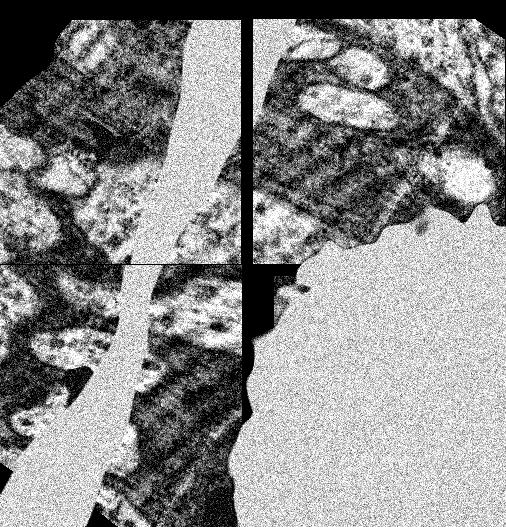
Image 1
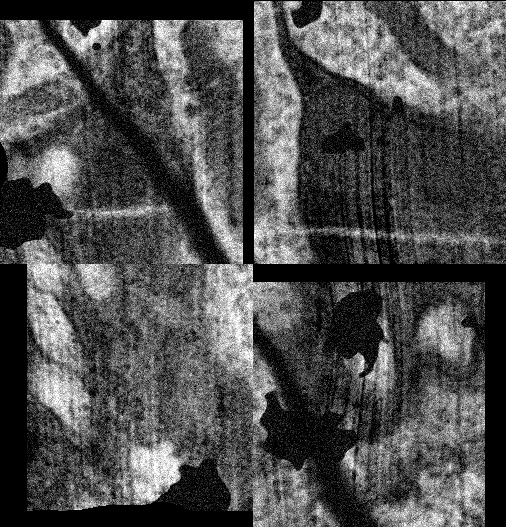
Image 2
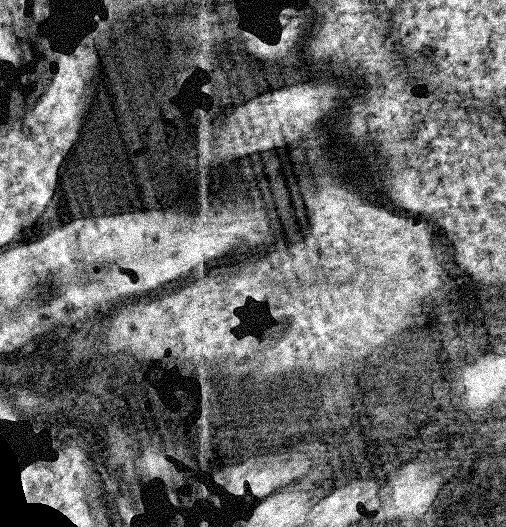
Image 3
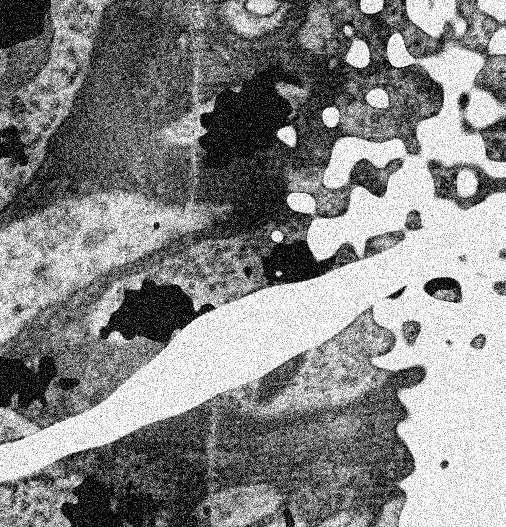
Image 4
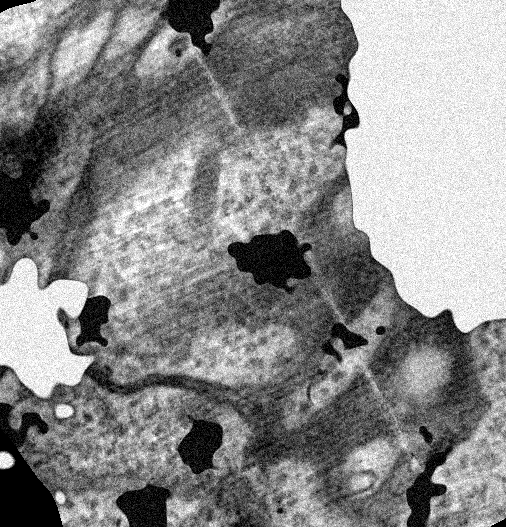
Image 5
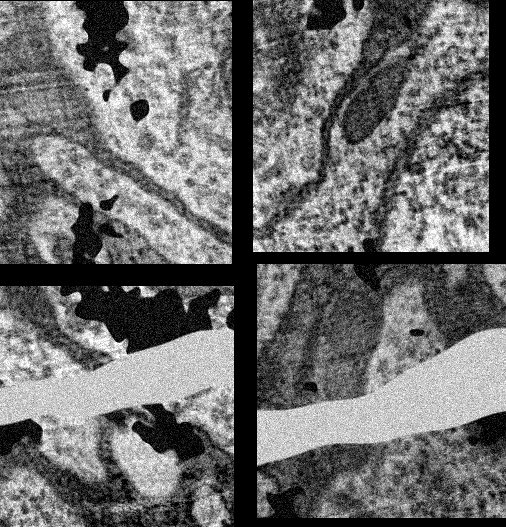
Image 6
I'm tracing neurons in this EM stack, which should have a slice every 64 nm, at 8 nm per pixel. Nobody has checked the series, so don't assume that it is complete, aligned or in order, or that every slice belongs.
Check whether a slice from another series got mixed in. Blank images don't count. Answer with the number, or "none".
none

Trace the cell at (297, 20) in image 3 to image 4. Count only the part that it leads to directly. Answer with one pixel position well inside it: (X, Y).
(231, 13)

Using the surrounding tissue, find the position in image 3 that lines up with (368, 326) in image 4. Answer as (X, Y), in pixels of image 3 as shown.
(359, 303)

